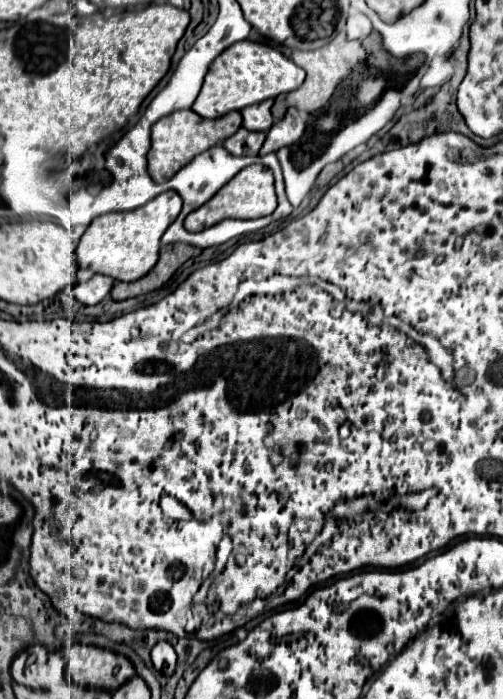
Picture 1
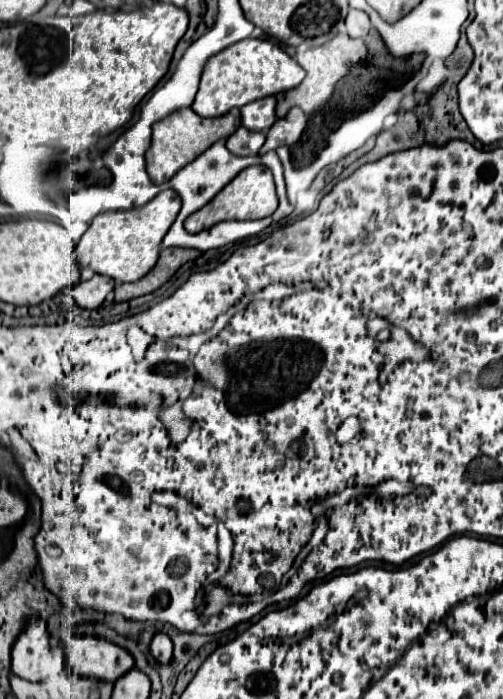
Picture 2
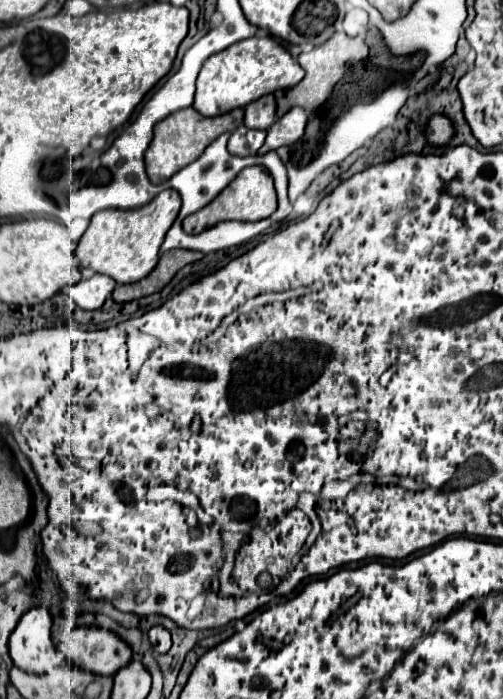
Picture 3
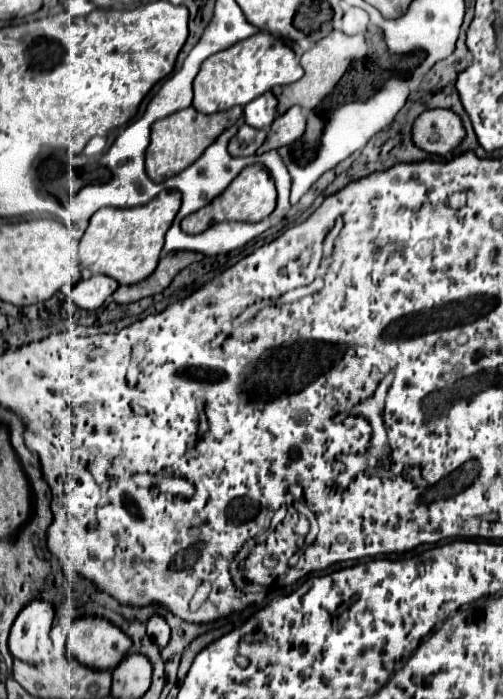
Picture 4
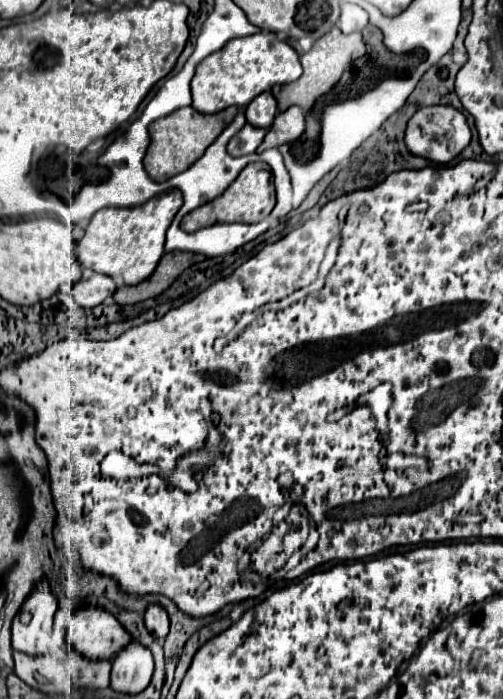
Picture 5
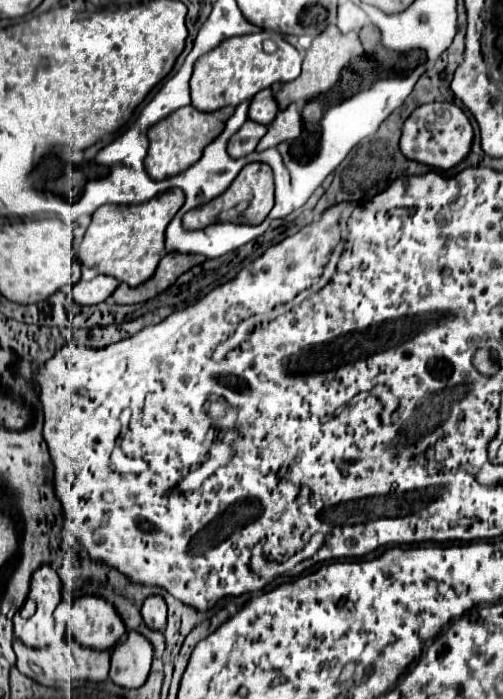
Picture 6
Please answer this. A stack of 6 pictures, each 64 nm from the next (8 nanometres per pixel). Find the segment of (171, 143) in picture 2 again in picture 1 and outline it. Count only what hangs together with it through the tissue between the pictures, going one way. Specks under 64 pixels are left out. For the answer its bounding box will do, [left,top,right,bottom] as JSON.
[148,110,242,182]

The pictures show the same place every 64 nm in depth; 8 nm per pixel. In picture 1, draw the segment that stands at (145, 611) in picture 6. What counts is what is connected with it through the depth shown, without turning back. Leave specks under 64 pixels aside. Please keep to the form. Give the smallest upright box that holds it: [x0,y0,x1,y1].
[152,642,176,676]

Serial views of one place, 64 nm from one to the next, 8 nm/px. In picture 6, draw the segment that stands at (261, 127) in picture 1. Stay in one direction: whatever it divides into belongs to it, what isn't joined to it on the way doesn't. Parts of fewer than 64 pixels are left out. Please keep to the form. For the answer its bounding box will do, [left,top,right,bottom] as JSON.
[248,90,278,126]

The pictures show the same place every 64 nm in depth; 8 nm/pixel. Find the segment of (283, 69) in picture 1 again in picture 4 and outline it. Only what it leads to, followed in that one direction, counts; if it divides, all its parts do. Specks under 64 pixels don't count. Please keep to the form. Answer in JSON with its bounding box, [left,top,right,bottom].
[192,32,304,114]

